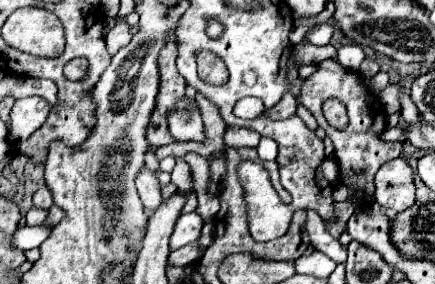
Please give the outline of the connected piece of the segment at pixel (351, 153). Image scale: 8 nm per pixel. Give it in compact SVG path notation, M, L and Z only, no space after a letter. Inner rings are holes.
M324 60L320 64L320 70L314 72L310 78L304 80L304 86L302 86L302 92L300 92L300 102L316 116L318 124L326 130L326 134L332 138L334 142L334 152L336 152L336 158L340 162L340 168L342 168L342 176L346 182L350 182L352 186L360 188L364 194L372 194L374 192L374 174L376 170L384 164L384 162L390 162L394 158L400 156L402 152L402 144L400 142L382 142L382 132L386 130L386 114L378 102L376 96L368 94L358 82L356 82L356 76L342 68L336 60ZM330 98L336 98L340 100L346 110L348 110L348 126L344 130L336 130L332 128L324 114L322 114L322 104ZM360 178L368 178L368 184L362 184Z

